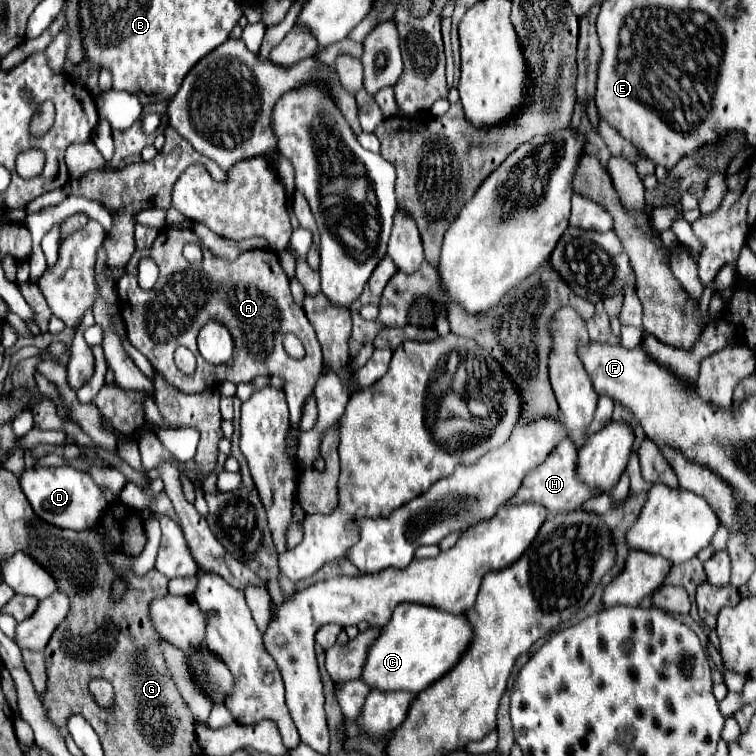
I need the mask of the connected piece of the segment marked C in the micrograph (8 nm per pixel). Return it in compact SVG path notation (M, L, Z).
M398 604L390 622L380 630L368 648L368 658L362 668L362 680L376 690L396 692L406 690L418 694L436 678L444 676L472 638L466 616L454 616L438 608L422 604Z

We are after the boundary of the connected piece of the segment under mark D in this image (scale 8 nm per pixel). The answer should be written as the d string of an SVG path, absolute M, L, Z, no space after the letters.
M56 466L56 468L26 468L20 476L22 492L26 494L32 510L38 518L48 524L70 528L70 530L90 530L96 520L108 508L100 488L92 482L92 478L76 470L72 466Z

